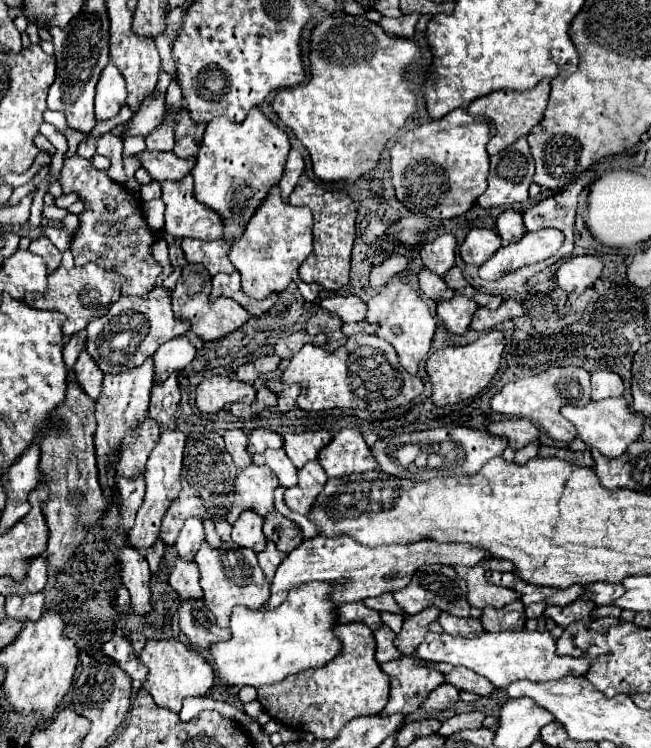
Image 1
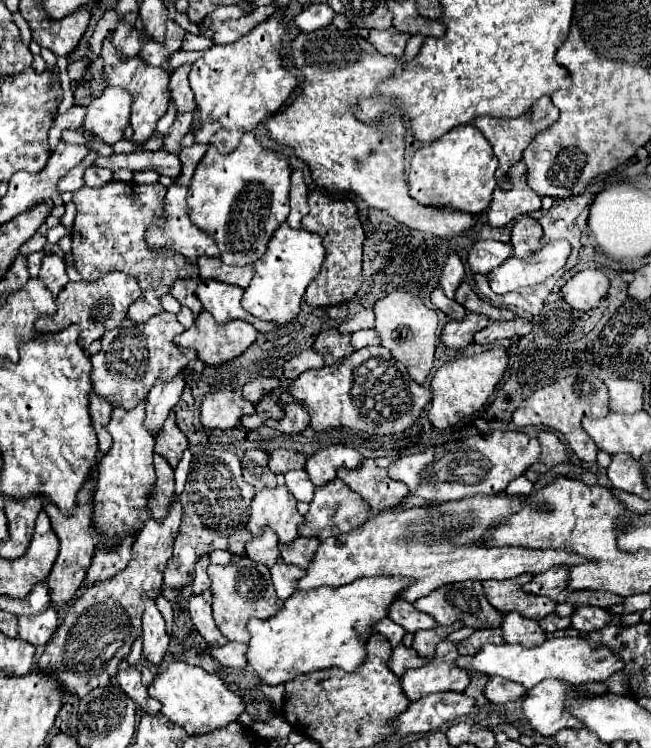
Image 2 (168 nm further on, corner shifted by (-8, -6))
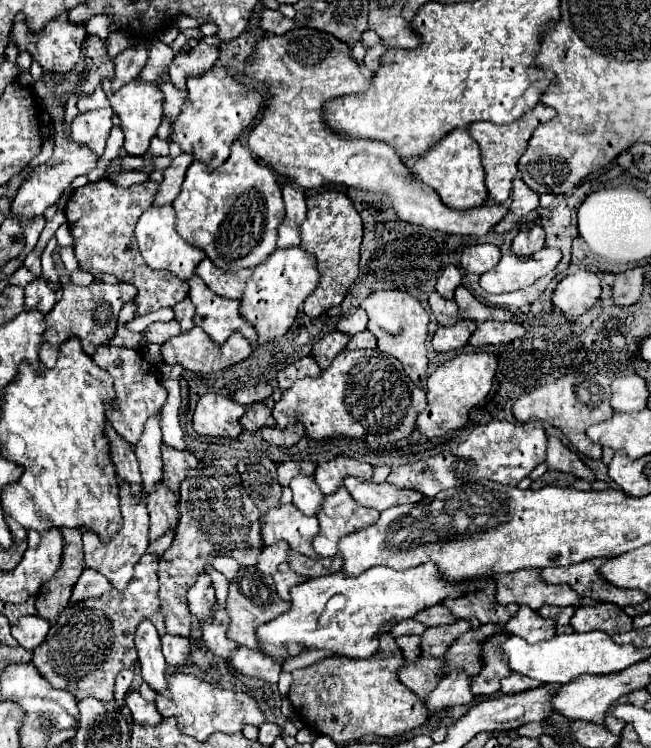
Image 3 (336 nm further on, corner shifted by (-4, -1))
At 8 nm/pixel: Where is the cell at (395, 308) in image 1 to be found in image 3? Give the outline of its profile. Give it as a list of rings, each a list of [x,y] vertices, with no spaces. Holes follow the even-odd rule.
[[[376,290],[362,304],[368,314],[368,330],[378,338],[378,350],[394,356],[404,366],[406,374],[414,384],[426,380],[428,358],[426,358],[426,334],[428,334],[428,314],[422,304],[402,290]]]

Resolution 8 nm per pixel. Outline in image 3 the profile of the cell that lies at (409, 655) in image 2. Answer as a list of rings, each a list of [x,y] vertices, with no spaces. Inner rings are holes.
[[[420,658],[418,662],[408,662],[404,668],[400,668],[398,676],[404,686],[426,700],[426,692],[430,692],[430,688],[444,678],[438,676],[438,668],[442,668],[442,658]]]

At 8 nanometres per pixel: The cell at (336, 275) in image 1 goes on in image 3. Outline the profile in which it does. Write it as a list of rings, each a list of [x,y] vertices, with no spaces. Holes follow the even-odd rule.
[[[324,190],[308,198],[306,220],[302,222],[302,248],[314,254],[320,278],[318,278],[318,288],[304,302],[306,316],[318,318],[332,306],[342,304],[348,288],[358,278],[360,244],[362,244],[362,220],[344,192]]]

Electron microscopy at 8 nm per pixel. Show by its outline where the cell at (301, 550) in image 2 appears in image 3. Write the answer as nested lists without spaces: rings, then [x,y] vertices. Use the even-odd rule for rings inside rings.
[[[292,552],[288,566],[306,576],[306,578],[318,578],[324,574],[334,574],[342,568],[342,558],[318,558],[318,560],[310,560],[306,556],[302,556],[300,552]]]

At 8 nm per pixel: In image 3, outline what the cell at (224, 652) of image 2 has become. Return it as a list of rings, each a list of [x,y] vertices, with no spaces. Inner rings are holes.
[[[244,646],[234,650],[232,666],[236,668],[236,672],[240,672],[244,676],[262,678],[262,680],[266,680],[270,684],[276,684],[278,682],[278,674],[282,672],[282,662],[274,660],[272,656],[260,654],[256,650],[244,648]]]

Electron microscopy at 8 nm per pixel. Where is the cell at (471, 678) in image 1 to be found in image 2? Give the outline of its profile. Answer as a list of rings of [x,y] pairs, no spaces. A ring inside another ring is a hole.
[[[488,677],[488,683],[484,687],[484,697],[496,705],[516,701],[526,693],[522,685],[516,685],[512,681],[504,681],[502,677]]]

